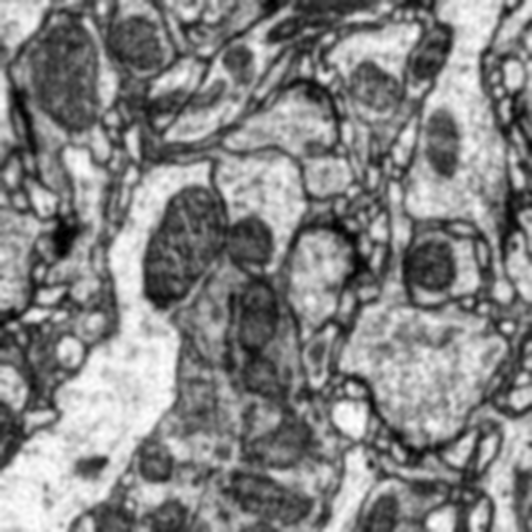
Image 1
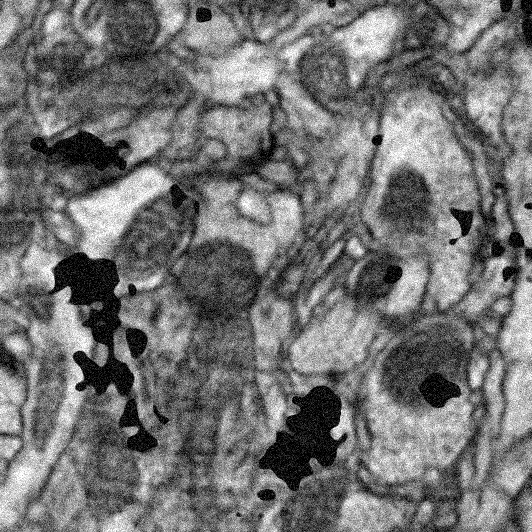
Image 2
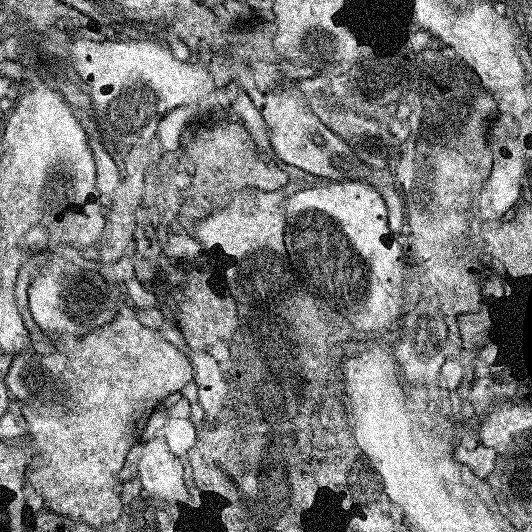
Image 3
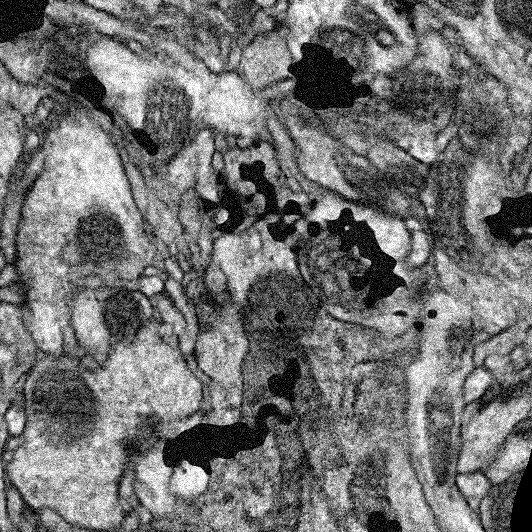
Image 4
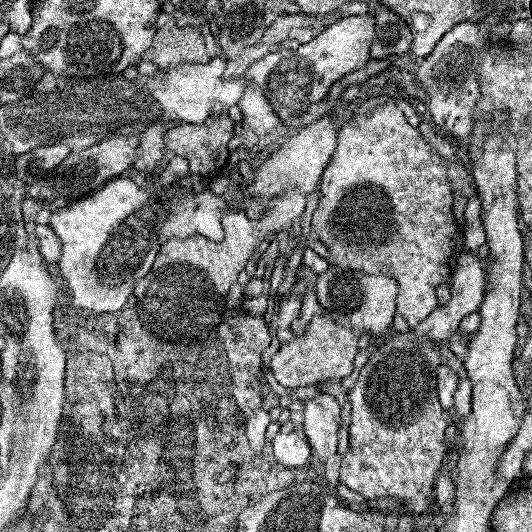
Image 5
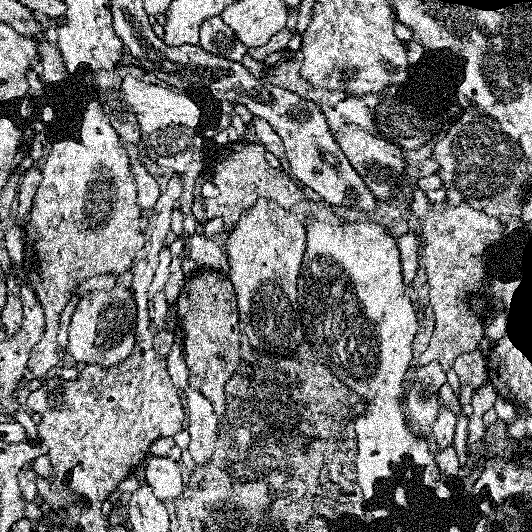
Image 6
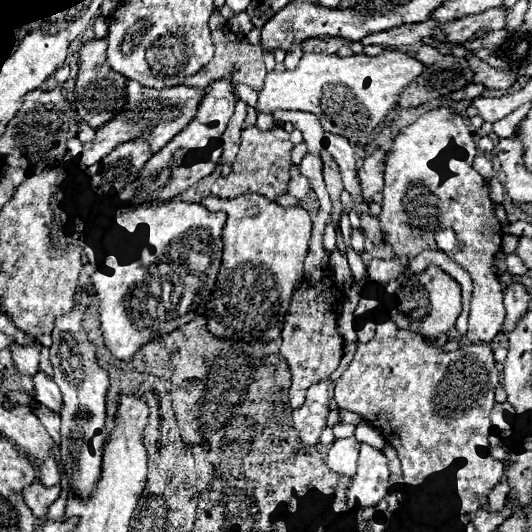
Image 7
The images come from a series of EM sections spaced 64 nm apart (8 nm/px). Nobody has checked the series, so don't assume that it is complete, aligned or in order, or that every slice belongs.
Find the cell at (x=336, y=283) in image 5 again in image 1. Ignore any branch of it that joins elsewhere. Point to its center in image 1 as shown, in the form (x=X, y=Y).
(x=442, y=269)

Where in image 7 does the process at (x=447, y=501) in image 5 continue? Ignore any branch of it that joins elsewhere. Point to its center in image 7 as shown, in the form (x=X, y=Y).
(x=497, y=500)

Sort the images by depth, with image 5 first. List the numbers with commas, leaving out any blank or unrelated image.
5, 2, 4, 7, 3, 6, 1

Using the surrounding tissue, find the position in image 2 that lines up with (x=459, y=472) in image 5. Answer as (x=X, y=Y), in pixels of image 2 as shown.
(x=483, y=459)

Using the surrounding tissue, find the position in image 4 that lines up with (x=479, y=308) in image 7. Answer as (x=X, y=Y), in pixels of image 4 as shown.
(x=48, y=318)

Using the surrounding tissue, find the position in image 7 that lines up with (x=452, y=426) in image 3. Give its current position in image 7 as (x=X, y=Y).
(x=63, y=460)

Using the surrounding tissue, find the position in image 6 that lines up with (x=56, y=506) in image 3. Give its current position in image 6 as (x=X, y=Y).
(x=47, y=503)

